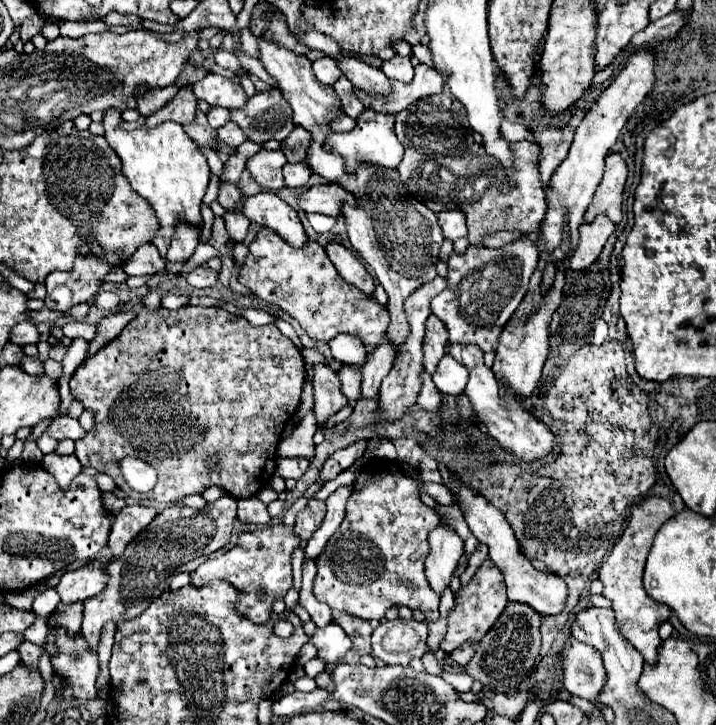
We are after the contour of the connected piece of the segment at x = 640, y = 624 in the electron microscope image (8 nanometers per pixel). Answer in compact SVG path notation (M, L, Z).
M645 497L643 503L637 503L631 507L631 519L623 535L617 539L615 547L603 561L599 569L599 579L605 585L603 595L613 603L613 611L617 615L621 633L625 639L643 655L647 663L655 663L657 659L657 647L661 643L659 639L659 623L667 621L671 615L671 609L663 603L657 603L651 599L645 589L643 589L643 569L645 569L645 559L649 555L649 549L653 545L653 537L659 531L659 527L675 515L675 509L671 507L669 499L665 497Z

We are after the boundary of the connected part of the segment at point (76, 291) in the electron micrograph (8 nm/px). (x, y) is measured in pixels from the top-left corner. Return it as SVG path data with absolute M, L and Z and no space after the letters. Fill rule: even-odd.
M79 257L73 265L73 271L53 271L45 279L45 307L65 313L73 305L89 301L97 295L101 279L109 271L111 265L95 257Z

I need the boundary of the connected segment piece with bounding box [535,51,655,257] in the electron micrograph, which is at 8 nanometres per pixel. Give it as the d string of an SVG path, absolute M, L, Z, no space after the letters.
M639 51L633 53L627 59L627 65L623 71L609 83L609 87L601 93L601 97L595 101L595 105L585 113L583 121L575 129L575 139L571 143L569 155L565 161L555 169L551 175L551 187L547 191L547 213L543 223L539 225L539 239L537 239L537 251L551 253L555 247L559 247L559 241L563 241L563 229L569 227L569 243L571 249L567 257L575 251L579 245L579 225L583 223L583 215L587 211L587 205L591 203L591 197L603 177L603 161L609 153L609 149L615 145L615 141L621 135L621 129L625 127L631 113L643 103L645 95L651 91L655 75L653 75L655 57L651 51Z

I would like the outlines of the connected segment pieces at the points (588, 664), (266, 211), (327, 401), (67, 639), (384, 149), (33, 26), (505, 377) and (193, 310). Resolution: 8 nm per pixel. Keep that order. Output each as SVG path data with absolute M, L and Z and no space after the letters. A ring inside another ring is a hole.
M571 637L563 649L563 671L565 689L571 695L591 701L597 709L605 707L599 703L599 693L607 681L607 673L597 649Z
M263 191L247 197L243 201L243 215L253 223L277 231L293 247L303 247L307 243L307 233L297 217L297 211L275 193Z
M315 365L315 419L317 427L325 427L329 423L329 417L333 417L341 407L347 405L347 397L339 389L339 379L329 365Z
M63 629L55 631L59 655L51 659L57 673L67 677L67 685L75 699L95 699L95 677L99 673L97 653L91 653L81 639L81 633L67 635Z
M365 109L357 117L355 129L351 129L347 133L333 133L333 135L329 135L325 145L327 145L329 151L337 151L347 161L347 169L349 171L355 171L355 167L359 163L397 167L401 157L403 157L403 145L397 141L395 129L393 129L393 115L383 115L383 113L377 113L373 109Z
M31 15L31 17L27 17L25 21L23 21L23 25L21 25L21 41L23 43L27 43L33 35L37 35L39 31L41 31L41 27L43 27L43 17L41 15Z
M561 265L557 269L557 277L555 277L553 287L545 295L541 293L541 289L537 289L535 293L531 293L531 289L529 289L523 303L517 307L515 315L507 321L507 327L503 327L501 337L499 337L499 347L497 347L497 359L493 361L493 367L491 367L497 381L501 383L501 395L505 395L507 389L511 389L511 393L515 397L529 397L535 391L535 387L541 379L543 363L545 363L547 353L549 353L551 315L555 313L555 309L561 303L563 285L565 285L565 277L563 277L563 265ZM537 305L539 305L539 311L533 317L529 317L531 311L537 309Z
M127 303L123 307L135 309L139 313L139 319L131 321L117 339L113 339L109 345L99 349L85 365L81 365L75 371L73 379L69 381L73 397L79 399L83 403L83 407L95 411L95 431L91 431L83 439L75 441L75 455L79 457L81 465L83 467L95 467L101 473L113 475L111 473L111 461L119 463L119 459L123 459L125 455L141 457L147 463L151 463L157 469L157 475L159 475L157 487L151 493L145 493L141 497L151 499L151 501L159 501L159 503L181 501L181 497L191 495L191 493L203 493L211 485L221 487L227 495L231 495L235 499L253 497L273 477L273 473L275 473L275 451L277 451L277 443L279 443L279 439L285 431L285 421L289 421L295 415L295 411L299 407L299 401L301 401L301 391L303 391L303 381L305 381L305 361L301 357L301 351L293 345L291 339L281 335L281 331L275 325L253 327L253 325L249 325L247 319L235 317L229 311L219 309L219 307L209 307L207 309L207 307L185 305L185 307L175 309L175 311L169 311L169 309L163 309L163 307L159 307L159 309L141 309L141 303ZM207 457L217 457L217 467L213 471L207 471Z

